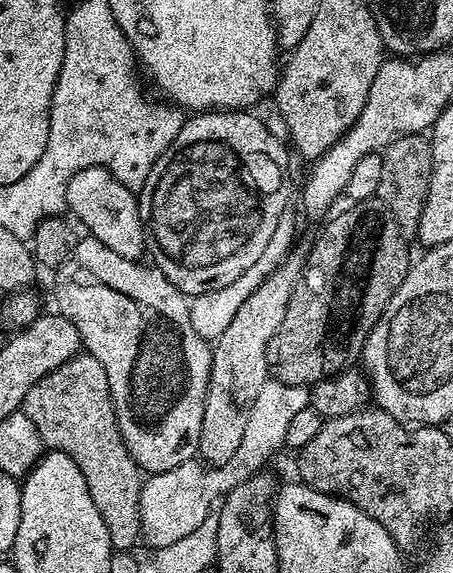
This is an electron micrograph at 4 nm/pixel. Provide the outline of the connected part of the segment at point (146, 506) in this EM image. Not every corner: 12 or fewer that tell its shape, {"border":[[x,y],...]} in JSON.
{"border":[[268,379],[232,459],[149,474],[141,540],[184,539],[285,446],[309,388]]}

